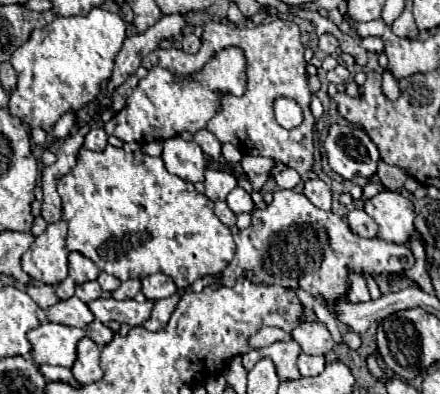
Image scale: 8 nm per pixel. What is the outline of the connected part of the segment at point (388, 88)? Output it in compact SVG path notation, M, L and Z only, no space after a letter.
M384 70L384 82L382 82L382 92L384 96L388 96L388 100L396 100L398 98L398 80L396 76L392 76L390 70Z

